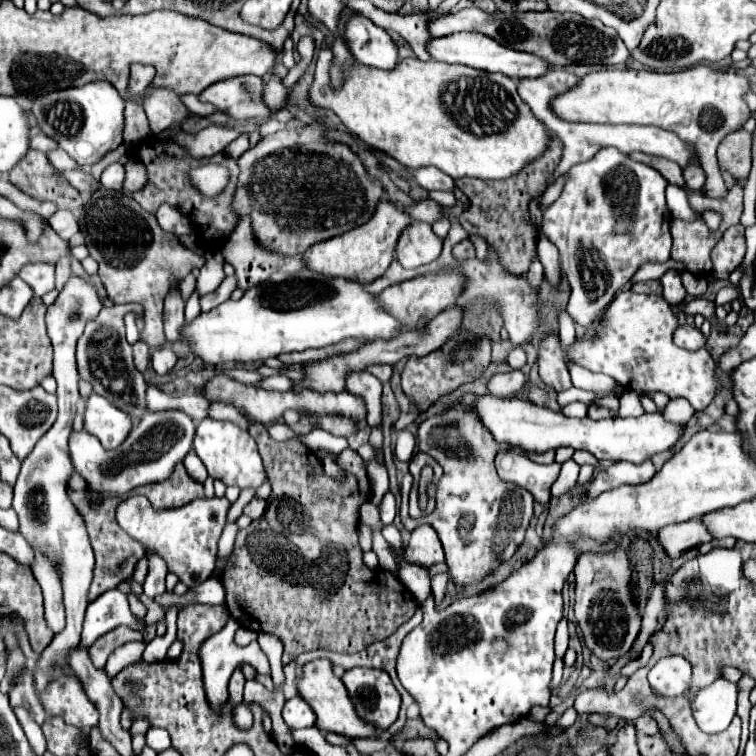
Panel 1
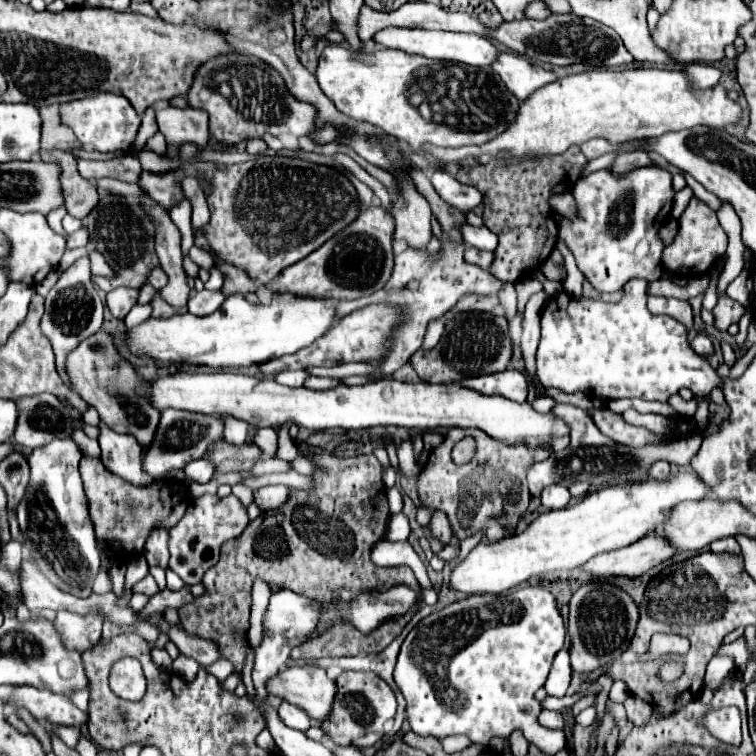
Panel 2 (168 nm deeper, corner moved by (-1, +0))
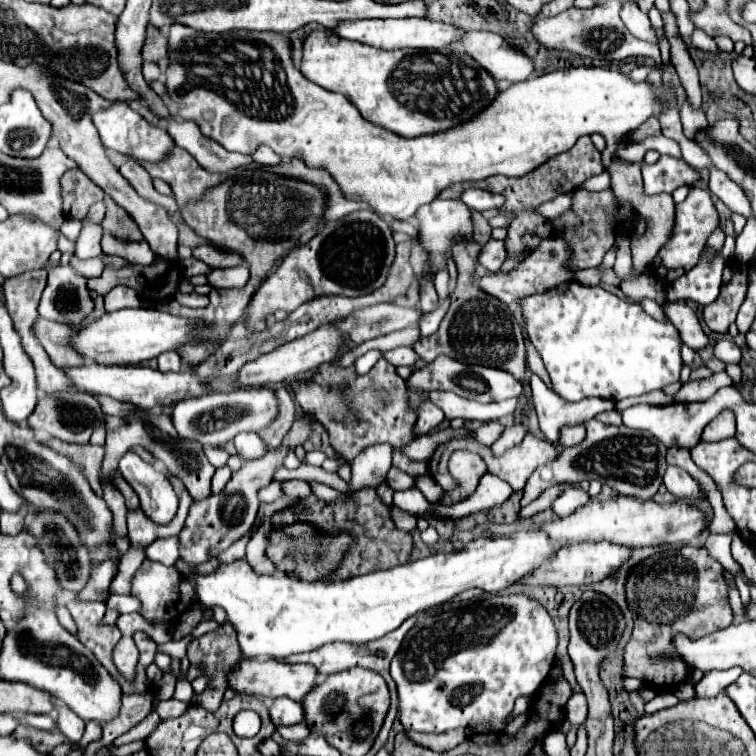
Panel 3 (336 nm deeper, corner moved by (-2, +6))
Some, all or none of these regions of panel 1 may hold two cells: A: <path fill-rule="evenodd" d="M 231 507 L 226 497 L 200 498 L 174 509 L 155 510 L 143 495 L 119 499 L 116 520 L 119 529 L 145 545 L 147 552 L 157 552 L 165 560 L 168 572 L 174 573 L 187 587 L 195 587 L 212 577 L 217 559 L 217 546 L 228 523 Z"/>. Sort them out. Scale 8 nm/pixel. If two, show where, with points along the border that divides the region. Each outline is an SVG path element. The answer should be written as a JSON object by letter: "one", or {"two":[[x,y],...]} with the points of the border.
{"A":"one"}

